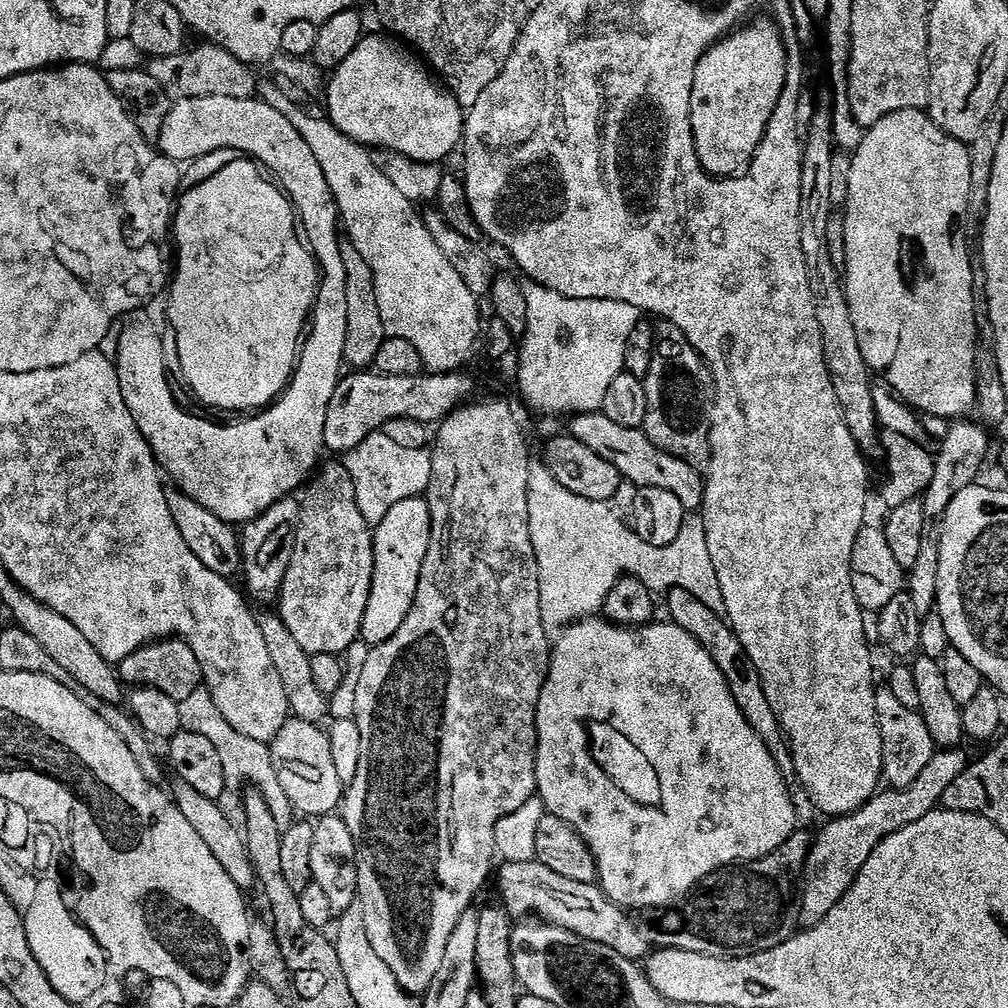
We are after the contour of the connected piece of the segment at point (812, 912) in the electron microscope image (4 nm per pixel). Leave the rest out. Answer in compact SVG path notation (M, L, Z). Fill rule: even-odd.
M950 748L937 751L936 755L930 758L930 766L918 774L918 779L910 786L899 790L880 790L875 796L854 810L849 816L837 816L827 821L828 825L819 833L815 833L812 848L806 858L804 867L804 879L802 881L802 895L800 897L800 924L805 929L810 929L854 886L854 878L858 878L858 870L866 866L870 854L890 834L918 822L918 818L926 818L926 814L937 811L941 807L946 790L950 782L958 778L968 769L970 756L960 748Z

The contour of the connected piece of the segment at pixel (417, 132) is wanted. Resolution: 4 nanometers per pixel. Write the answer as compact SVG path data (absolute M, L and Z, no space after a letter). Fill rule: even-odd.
M365 35L364 39L358 42L354 54L350 54L350 58L342 62L342 66L331 69L329 76L332 77L328 80L327 119L331 120L335 128L342 130L346 138L364 145L369 150L394 151L420 163L439 165L455 148L457 151L461 147L465 109L460 107L447 87L439 88L432 81L433 73L407 47L401 46L387 35L384 36Z

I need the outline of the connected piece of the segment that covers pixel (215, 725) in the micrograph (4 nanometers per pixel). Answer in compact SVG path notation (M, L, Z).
M201 686L190 694L190 698L179 701L180 726L183 731L202 734L202 738L210 738L211 744L222 754L222 768L229 785L244 784L260 789L266 802L270 802L270 810L274 810L274 818L281 822L293 819L294 806L290 798L286 798L286 790L282 790L282 782L278 782L278 770L274 770L274 758L269 745L258 742L254 738L246 738L246 734L238 734L230 722L222 716L222 710L215 705L214 698L207 687Z

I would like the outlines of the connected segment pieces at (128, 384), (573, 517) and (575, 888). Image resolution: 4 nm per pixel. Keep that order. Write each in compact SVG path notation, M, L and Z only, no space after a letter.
M260 98L177 100L173 103L170 114L166 114L166 126L162 126L158 148L177 162L200 160L211 152L224 152L227 148L232 154L243 154L259 162L271 173L284 195L292 201L299 227L318 265L320 287L316 290L316 303L312 309L310 327L300 350L294 378L289 380L288 387L280 393L275 403L251 418L241 419L244 420L241 424L225 422L220 428L212 428L212 424L200 424L200 420L184 416L184 412L180 412L180 408L172 404L172 396L168 396L168 384L164 384L164 360L160 360L160 343L165 337L159 326L147 316L147 311L128 313L118 328L120 341L116 344L116 352L114 351L114 363L118 382L122 386L122 398L126 398L126 406L130 406L130 414L134 414L134 422L138 422L138 430L142 430L142 438L146 438L152 453L156 455L157 464L167 475L168 472L172 475L179 491L202 502L202 506L206 506L210 514L218 514L218 518L222 518L227 524L243 526L270 510L274 502L299 493L299 488L301 487L301 491L317 471L321 463L320 452L325 451L326 410L330 410L330 398L334 398L334 390L342 374L340 368L345 367L346 350L346 266L342 266L340 253L342 236L341 233L336 233L336 199L326 182L326 174L322 174L322 166L318 166L318 158L314 158L314 150L306 146L302 134L294 130L290 118L274 110L274 106L266 106Z
M543 462L533 463L528 487L530 506L530 538L534 542L534 554L538 558L538 578L540 579L540 601L542 602L542 622L549 633L559 634L579 620L595 617L601 611L614 586L624 577L633 576L644 581L654 594L667 594L674 588L681 588L694 598L706 602L714 614L724 616L722 586L718 586L718 574L714 574L714 562L710 562L710 546L706 546L704 517L700 514L685 515L684 525L670 546L655 548L650 542L642 542L637 534L618 513L611 503L590 502L590 498L578 498L570 494Z
M537 859L505 863L502 868L499 899L508 909L509 916L545 920L562 930L570 930L570 934L578 934L578 938L602 942L602 946L610 946L610 950L622 954L622 958L640 962L649 955L647 935L643 931L640 933L639 926L628 917L631 915L617 906L596 884L570 882L570 878L554 874L550 866L542 866Z

